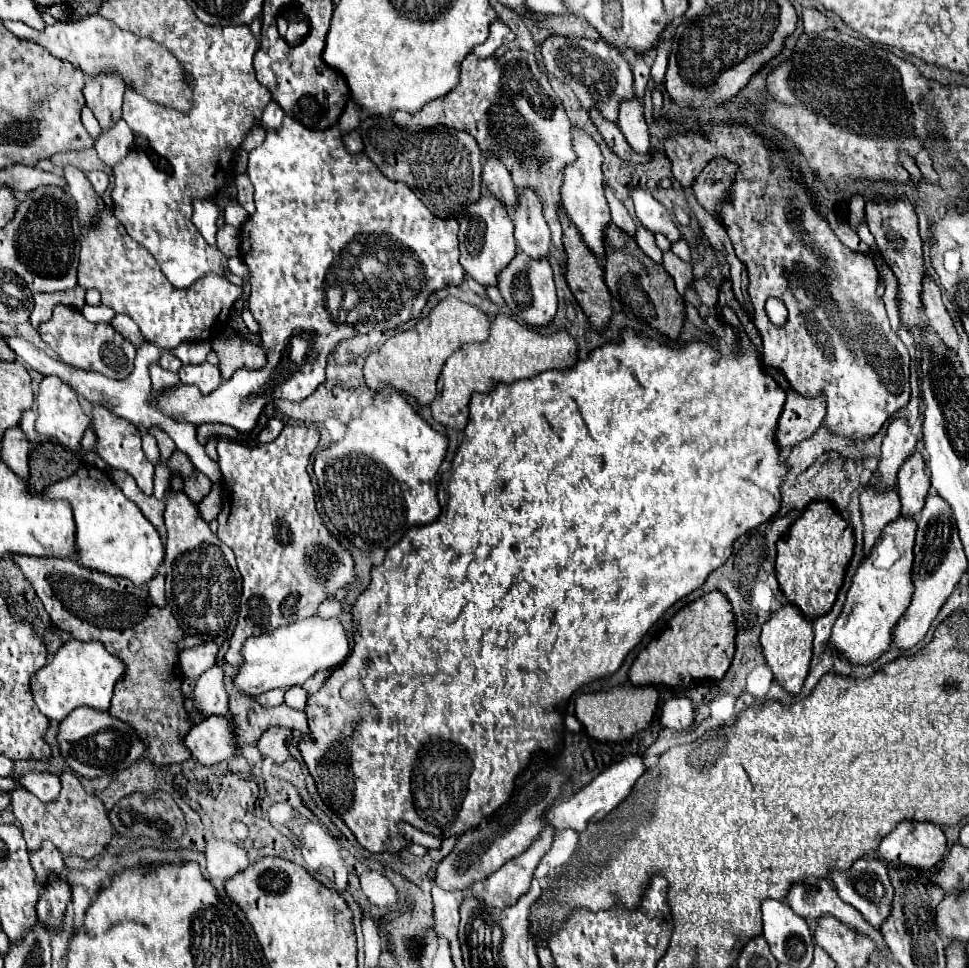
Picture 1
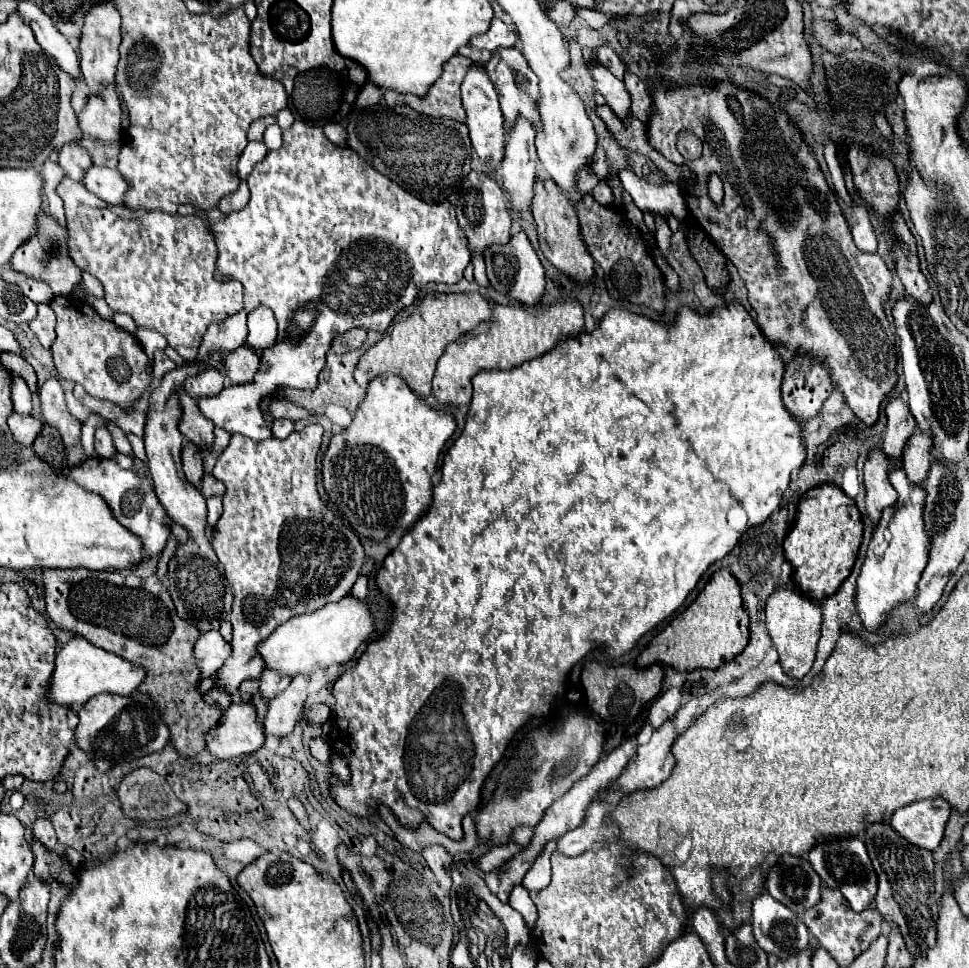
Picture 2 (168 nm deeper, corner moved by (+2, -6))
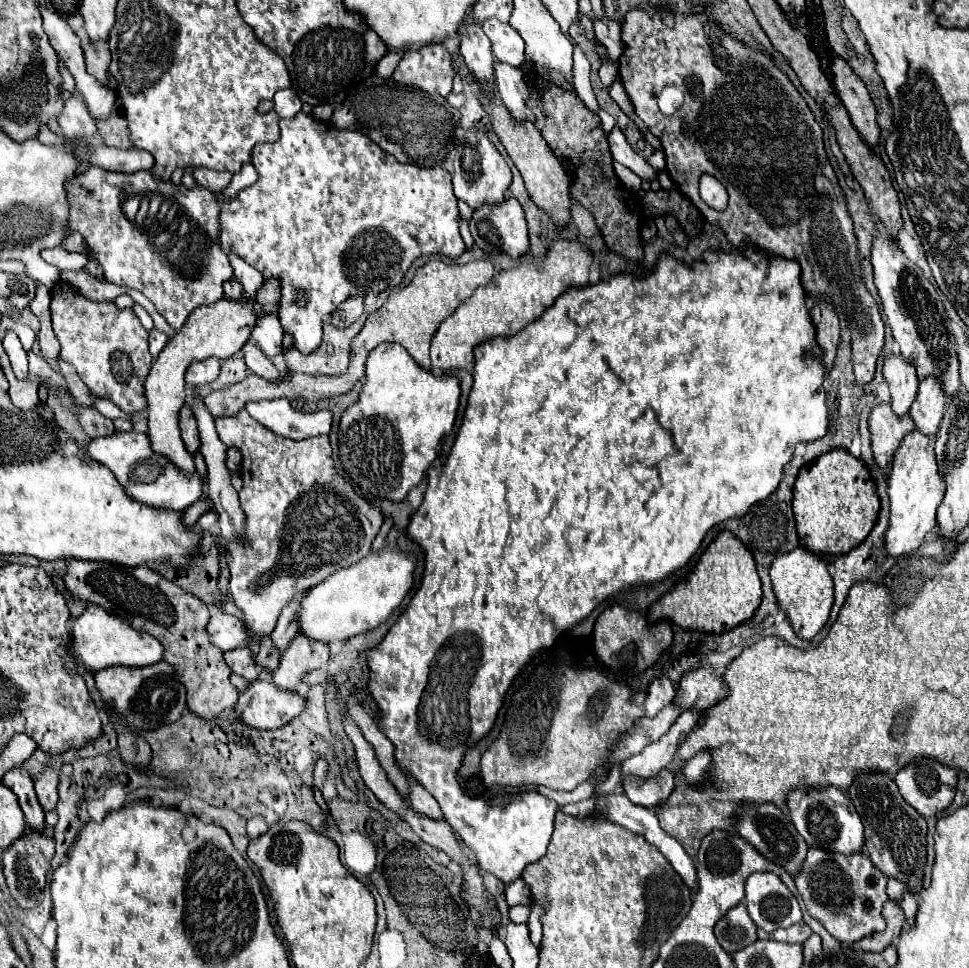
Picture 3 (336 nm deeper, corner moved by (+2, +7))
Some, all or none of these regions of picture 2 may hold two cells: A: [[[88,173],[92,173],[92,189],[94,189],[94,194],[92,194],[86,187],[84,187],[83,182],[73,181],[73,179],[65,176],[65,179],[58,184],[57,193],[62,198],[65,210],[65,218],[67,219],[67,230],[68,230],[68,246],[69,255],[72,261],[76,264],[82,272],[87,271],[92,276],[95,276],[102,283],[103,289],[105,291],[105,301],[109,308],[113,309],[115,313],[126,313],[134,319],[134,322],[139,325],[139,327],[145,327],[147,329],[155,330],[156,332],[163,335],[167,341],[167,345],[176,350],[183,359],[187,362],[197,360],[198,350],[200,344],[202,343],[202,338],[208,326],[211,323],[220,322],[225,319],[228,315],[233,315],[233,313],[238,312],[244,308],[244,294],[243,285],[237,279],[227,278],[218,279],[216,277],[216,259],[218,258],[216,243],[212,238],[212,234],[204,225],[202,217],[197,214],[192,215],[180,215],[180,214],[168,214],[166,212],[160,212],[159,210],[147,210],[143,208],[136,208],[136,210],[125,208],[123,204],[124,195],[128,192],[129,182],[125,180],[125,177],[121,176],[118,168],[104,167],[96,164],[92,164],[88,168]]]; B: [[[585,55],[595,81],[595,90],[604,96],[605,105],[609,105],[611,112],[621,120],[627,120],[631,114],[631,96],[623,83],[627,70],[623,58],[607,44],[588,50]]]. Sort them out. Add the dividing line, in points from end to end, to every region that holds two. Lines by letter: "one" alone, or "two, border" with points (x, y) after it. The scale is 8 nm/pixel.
A: two, border (92, 194), (96, 194), (108, 202), (122, 204)
B: two, border (595, 50), (598, 60), (622, 80)

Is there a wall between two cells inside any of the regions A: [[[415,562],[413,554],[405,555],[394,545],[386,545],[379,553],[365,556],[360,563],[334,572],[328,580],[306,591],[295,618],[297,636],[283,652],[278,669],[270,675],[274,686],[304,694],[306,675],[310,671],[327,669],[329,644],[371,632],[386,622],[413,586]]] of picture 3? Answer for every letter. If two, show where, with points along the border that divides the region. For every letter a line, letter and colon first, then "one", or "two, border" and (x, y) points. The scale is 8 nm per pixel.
A: two, border (297, 635), (301, 634), (314, 642), (327, 645)

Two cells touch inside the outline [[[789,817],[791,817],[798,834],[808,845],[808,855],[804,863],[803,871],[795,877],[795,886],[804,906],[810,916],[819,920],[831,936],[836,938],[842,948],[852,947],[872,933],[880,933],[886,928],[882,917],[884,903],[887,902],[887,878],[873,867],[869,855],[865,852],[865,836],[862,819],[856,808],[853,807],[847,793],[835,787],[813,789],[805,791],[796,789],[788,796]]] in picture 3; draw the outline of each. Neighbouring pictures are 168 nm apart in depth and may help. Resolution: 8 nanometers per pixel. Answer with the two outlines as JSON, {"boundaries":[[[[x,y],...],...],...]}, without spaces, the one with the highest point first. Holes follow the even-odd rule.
{"boundaries":[[[[835,787],[805,791],[796,789],[788,796],[789,817],[809,848],[837,855],[852,856],[865,852],[862,819],[847,793]]],[[[809,848],[803,871],[795,877],[795,886],[808,914],[819,920],[842,948],[850,949],[852,944],[886,928],[881,912],[889,900],[887,878],[873,867],[866,852],[844,856]]]]}

